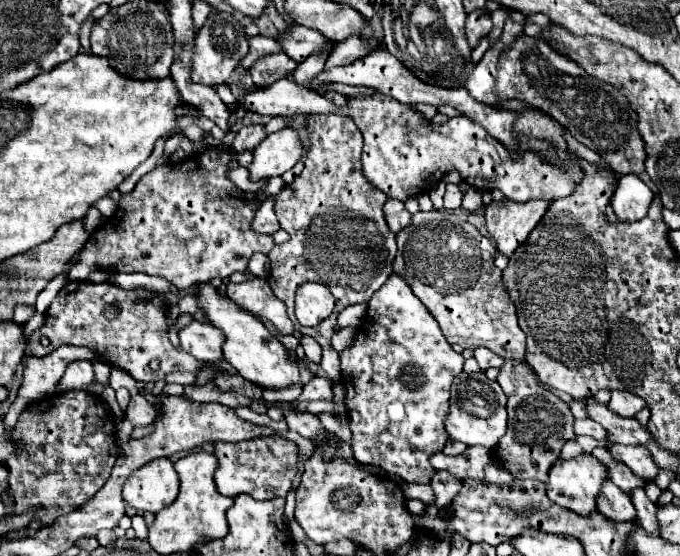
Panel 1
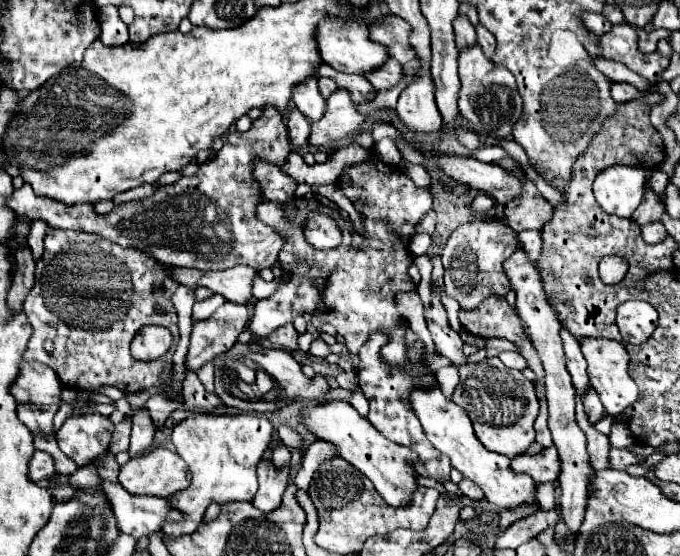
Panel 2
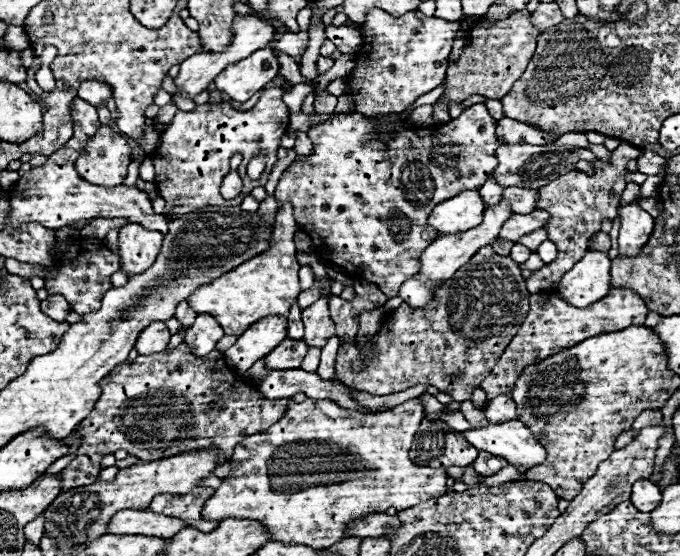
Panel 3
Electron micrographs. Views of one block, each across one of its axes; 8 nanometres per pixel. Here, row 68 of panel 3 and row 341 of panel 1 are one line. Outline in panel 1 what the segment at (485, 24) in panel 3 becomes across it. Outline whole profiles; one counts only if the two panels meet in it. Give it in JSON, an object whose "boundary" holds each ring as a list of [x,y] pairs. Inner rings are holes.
{"boundary":[[[430,210],[430,212],[416,212],[412,216],[410,226],[396,234],[398,254],[394,260],[392,270],[400,274],[412,292],[424,302],[430,314],[436,318],[444,338],[448,344],[460,344],[462,348],[474,350],[478,346],[490,348],[504,360],[524,360],[526,354],[526,338],[518,328],[516,308],[502,286],[502,270],[494,266],[494,244],[482,236],[468,220],[466,210]]]}

